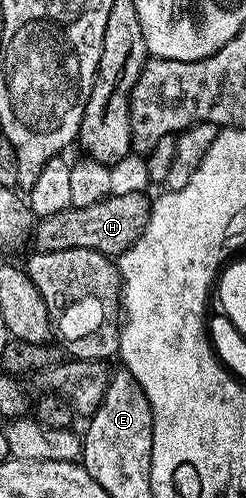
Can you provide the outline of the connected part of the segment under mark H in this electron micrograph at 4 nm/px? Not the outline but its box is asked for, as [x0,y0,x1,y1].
[32,193,150,259]

